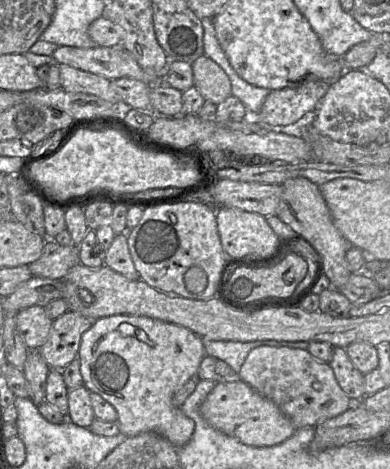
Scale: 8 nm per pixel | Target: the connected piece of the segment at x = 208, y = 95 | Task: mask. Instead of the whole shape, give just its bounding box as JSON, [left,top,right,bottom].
[191,55,232,105]

